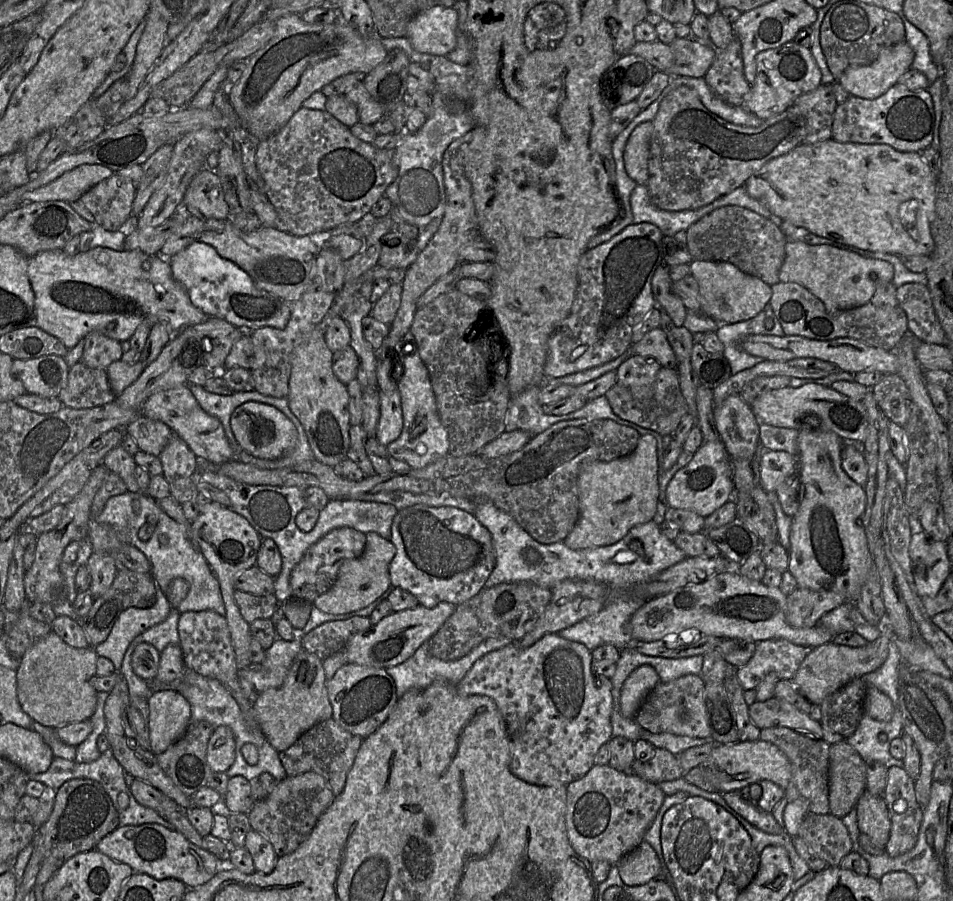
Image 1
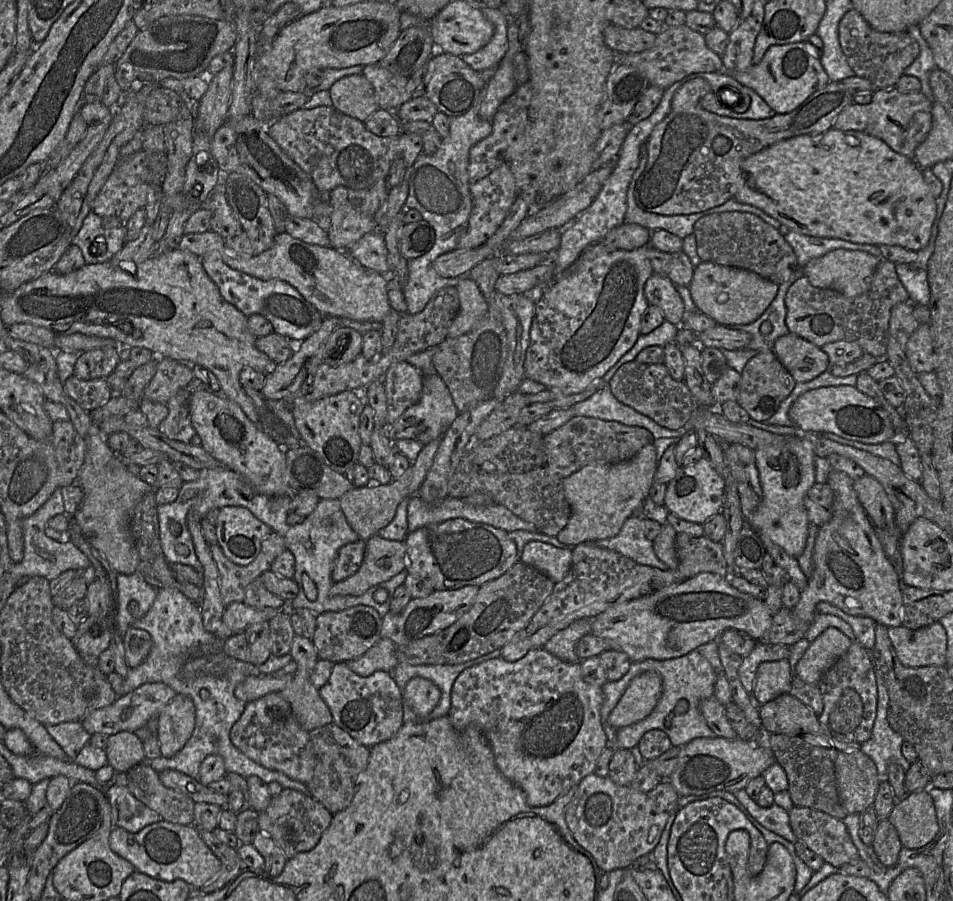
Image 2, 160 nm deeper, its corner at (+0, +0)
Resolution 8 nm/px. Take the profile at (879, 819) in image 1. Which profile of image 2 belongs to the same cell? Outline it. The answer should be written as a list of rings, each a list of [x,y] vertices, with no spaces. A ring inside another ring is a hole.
[[[889,819],[879,820],[871,845],[884,866],[891,867],[897,863],[902,844]]]

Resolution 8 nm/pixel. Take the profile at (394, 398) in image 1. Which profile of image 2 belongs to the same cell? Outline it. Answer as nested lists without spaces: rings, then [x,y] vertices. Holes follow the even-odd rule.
[[[408,361],[394,364],[382,379],[387,397],[387,426],[390,427],[412,405],[423,390],[423,374]]]

